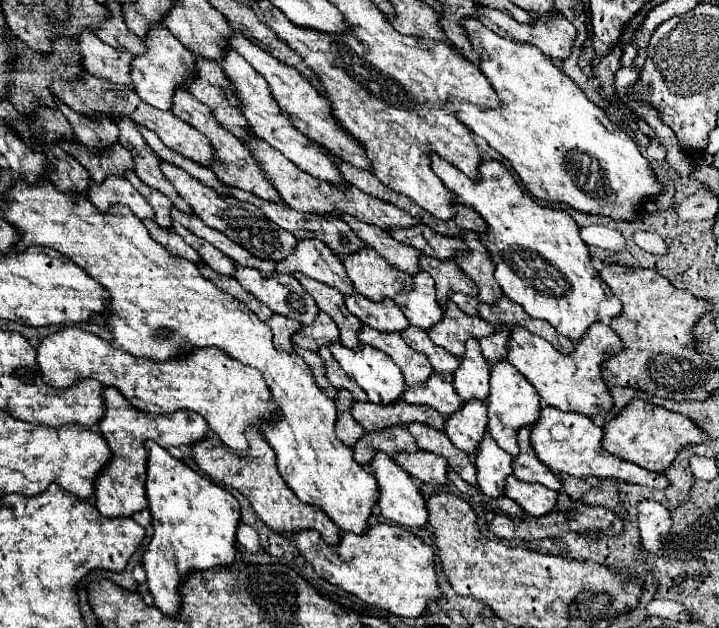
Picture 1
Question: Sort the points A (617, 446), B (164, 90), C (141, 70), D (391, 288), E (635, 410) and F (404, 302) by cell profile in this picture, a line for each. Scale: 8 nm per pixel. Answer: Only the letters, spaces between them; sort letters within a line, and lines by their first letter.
A E
B C
D
F

